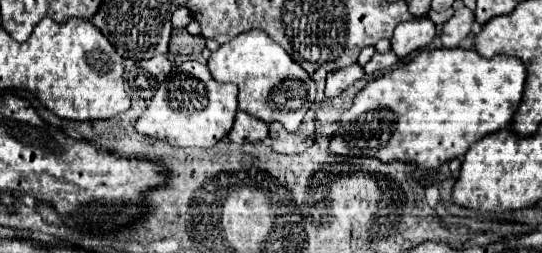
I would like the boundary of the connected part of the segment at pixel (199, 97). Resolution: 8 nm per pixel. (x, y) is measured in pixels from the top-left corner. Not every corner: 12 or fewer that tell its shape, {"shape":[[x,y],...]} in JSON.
{"shape":[[207,65],[171,69],[147,109],[151,137],[213,147],[237,87]]}

